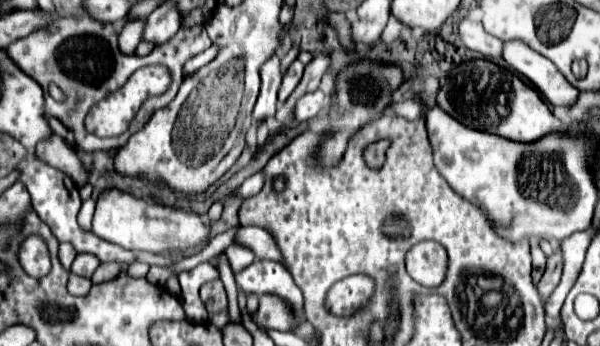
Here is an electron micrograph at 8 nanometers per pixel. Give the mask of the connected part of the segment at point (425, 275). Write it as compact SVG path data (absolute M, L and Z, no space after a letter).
M423 241L413 245L407 253L407 273L423 287L437 287L443 283L447 269L447 251L437 241Z

